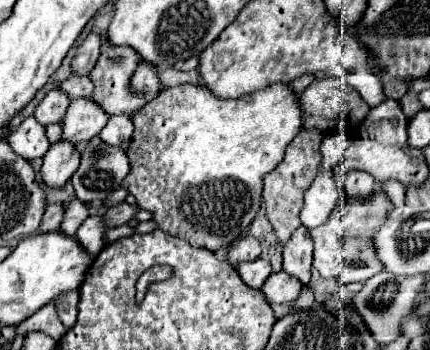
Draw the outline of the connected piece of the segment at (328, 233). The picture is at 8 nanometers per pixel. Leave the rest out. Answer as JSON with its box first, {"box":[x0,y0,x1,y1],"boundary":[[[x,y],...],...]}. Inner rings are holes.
{"box":[310,190,394,282],"boundary":[[[382,190],[370,194],[368,198],[344,198],[344,202],[336,204],[328,222],[310,232],[314,240],[314,268],[320,272],[320,276],[338,278],[342,268],[348,264],[358,264],[358,282],[366,282],[370,276],[382,272],[382,262],[374,252],[372,236],[378,232],[382,222],[386,222],[392,208],[394,206],[388,194]]]}

